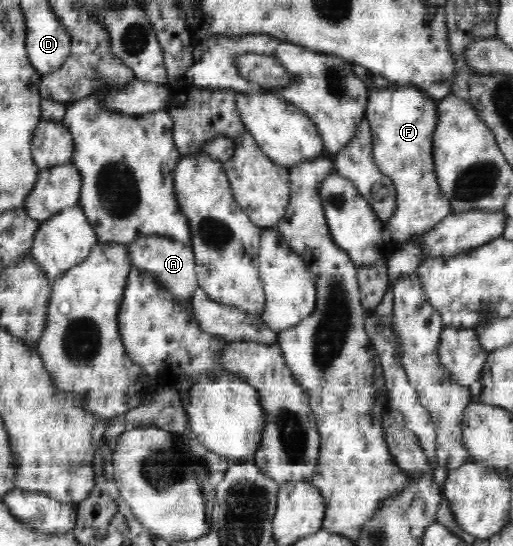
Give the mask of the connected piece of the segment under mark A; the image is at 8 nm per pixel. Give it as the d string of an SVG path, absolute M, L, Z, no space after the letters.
M145 235L134 243L128 243L127 249L134 267L154 276L161 287L164 287L179 303L185 305L185 310L192 311L190 305L194 290L198 287L198 273L195 271L196 261L191 246L160 236Z

